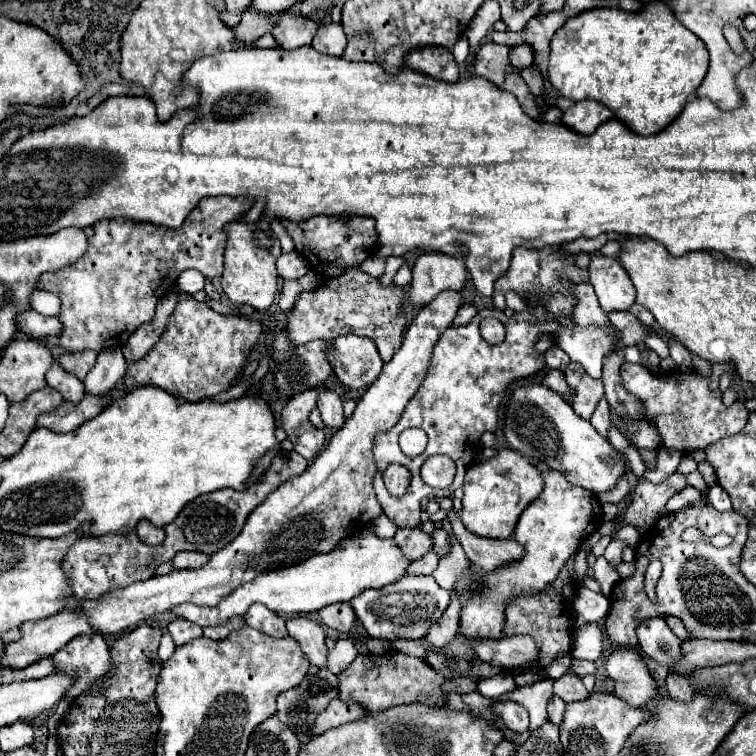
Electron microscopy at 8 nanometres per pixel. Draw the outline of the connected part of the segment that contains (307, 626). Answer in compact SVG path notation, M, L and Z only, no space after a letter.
M294 616L286 620L286 628L288 628L288 634L300 644L300 650L304 652L308 662L312 666L324 668L328 658L328 648L324 644L326 632L322 624L304 616Z

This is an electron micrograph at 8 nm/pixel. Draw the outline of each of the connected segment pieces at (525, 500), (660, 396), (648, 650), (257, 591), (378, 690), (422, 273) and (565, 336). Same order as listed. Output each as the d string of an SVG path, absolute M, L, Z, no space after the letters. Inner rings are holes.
M500 450L494 458L468 468L462 498L462 522L466 530L482 538L512 538L516 522L526 506L540 496L544 484L540 472L518 452Z
M624 362L620 368L624 388L638 396L646 404L644 418L654 422L662 436L662 446L692 452L706 448L726 436L736 434L748 420L748 410L742 400L736 400L730 408L722 404L722 394L708 388L708 378L698 372L664 372L652 374L642 364Z
M650 618L638 626L640 650L668 670L676 668L682 658L682 640L668 628L664 618Z
M364 528L360 534L342 540L342 544L336 544L334 550L328 554L310 556L308 560L288 568L262 572L256 580L238 586L216 608L198 604L180 604L168 612L176 614L178 618L190 620L198 626L220 626L234 616L244 616L246 610L252 606L252 602L262 602L266 608L270 608L280 616L308 614L308 612L318 612L324 606L336 602L350 602L354 596L358 596L358 592L366 588L380 588L392 584L394 580L404 576L408 564L410 562L402 560L402 552L394 548L390 538L382 540L370 528Z
M386 652L380 656L360 654L346 670L342 670L340 678L340 698L342 702L356 702L366 712L376 714L400 704L428 704L428 706L444 706L444 694L440 690L444 678L430 668L420 658L406 656L400 652Z
M428 252L418 256L412 268L412 286L408 296L414 304L426 306L444 290L462 290L466 282L466 252L462 256L448 256L442 252Z
M562 326L562 330L554 336L554 344L560 346L570 356L572 362L580 362L586 374L592 378L602 376L602 360L616 346L616 342L618 334L614 332L614 328L606 332L606 328L594 326L590 328Z

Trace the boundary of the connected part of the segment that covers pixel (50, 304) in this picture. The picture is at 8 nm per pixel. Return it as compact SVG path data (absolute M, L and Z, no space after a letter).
M33 290L30 297L30 304L36 312L44 314L44 316L58 316L60 312L60 298L56 294L43 290Z

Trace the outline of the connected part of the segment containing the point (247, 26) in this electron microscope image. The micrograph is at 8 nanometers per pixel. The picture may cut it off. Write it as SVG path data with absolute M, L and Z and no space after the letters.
M248 12L246 16L242 16L240 26L234 28L234 34L238 34L238 38L242 42L254 42L262 34L268 34L270 32L270 24L274 24L274 20L270 20L268 14Z

